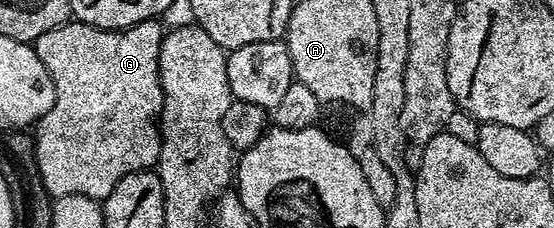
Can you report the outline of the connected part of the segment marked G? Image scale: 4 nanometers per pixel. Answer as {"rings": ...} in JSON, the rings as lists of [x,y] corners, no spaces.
{"rings":[[[71,19],[66,24],[56,27],[52,31],[44,31],[33,41],[34,50],[44,63],[48,75],[54,84],[54,102],[52,111],[44,115],[33,130],[34,146],[36,147],[36,163],[38,164],[37,180],[42,180],[44,188],[50,192],[51,198],[64,195],[88,195],[94,201],[105,201],[108,195],[112,195],[112,187],[124,179],[124,175],[138,173],[142,169],[153,170],[158,164],[160,147],[162,146],[162,134],[160,132],[160,118],[162,115],[162,84],[158,78],[158,60],[160,59],[160,43],[164,36],[164,25],[161,20],[141,21],[131,29],[97,29],[95,25],[86,25],[84,22]]]}

